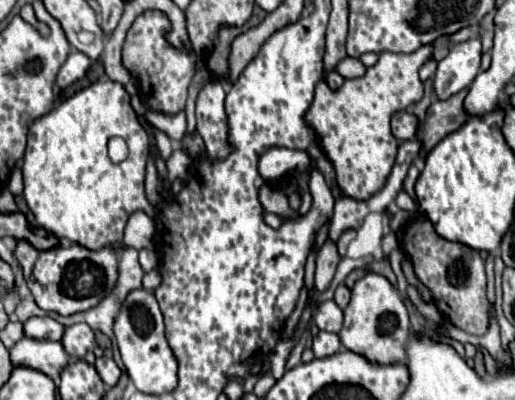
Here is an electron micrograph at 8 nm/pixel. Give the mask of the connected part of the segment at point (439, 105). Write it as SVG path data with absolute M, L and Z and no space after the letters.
M461 90L455 96L451 96L449 100L435 100L431 104L431 108L427 110L427 118L419 132L419 138L423 140L421 158L425 158L425 154L439 140L443 140L447 134L455 132L457 128L461 128L465 124L465 120L469 118L469 114L465 112L465 106L463 106L465 96L467 96L467 90Z

